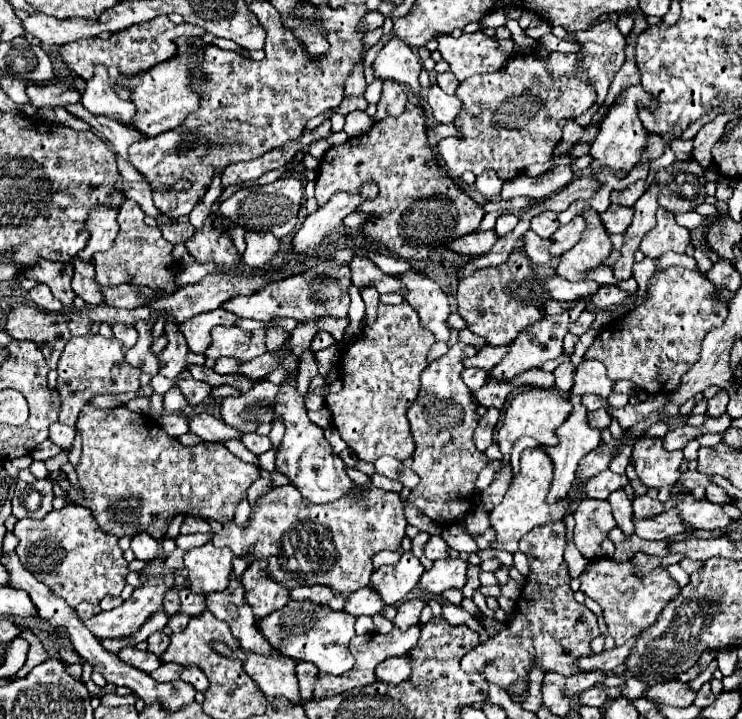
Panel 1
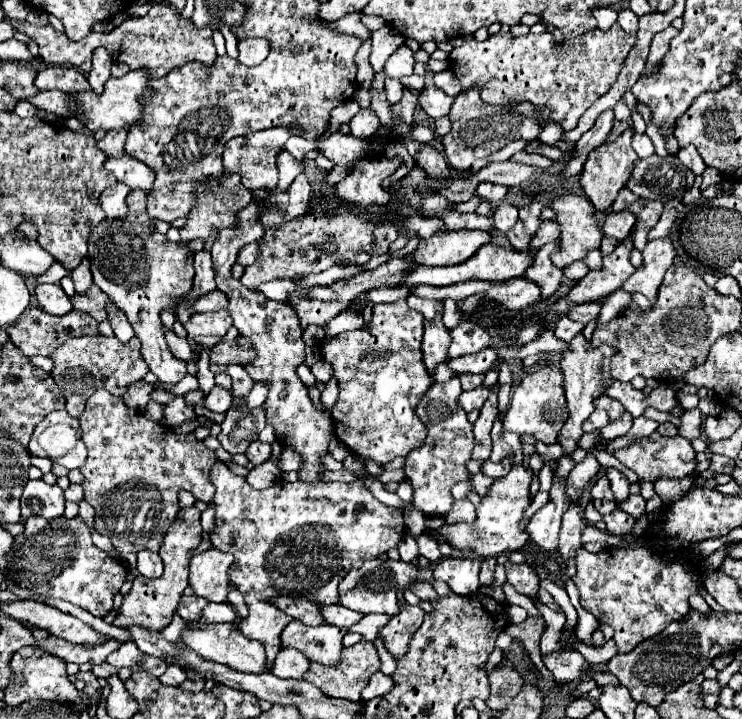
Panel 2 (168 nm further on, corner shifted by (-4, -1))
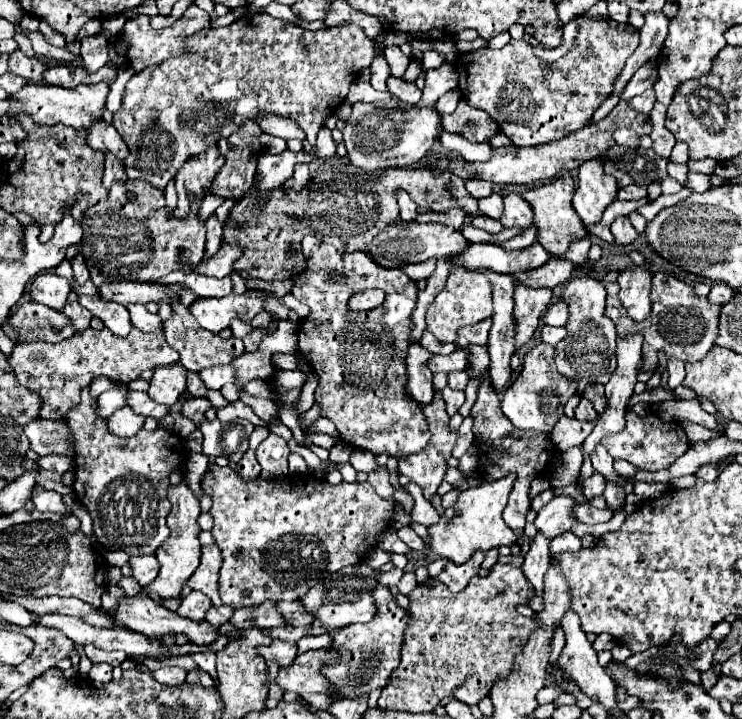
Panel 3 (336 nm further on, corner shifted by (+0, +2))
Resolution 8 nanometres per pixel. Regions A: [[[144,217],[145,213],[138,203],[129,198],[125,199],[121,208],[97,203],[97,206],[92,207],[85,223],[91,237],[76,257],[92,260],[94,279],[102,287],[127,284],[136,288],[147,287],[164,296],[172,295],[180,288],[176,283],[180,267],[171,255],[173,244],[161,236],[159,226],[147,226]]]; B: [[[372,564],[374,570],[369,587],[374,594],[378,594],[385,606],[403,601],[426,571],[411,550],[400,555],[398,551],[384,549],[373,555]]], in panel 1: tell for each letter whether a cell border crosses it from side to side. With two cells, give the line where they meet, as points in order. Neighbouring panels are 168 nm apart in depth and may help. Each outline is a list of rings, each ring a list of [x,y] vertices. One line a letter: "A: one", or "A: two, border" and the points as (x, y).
A: two, border (119, 208), (116, 217), (119, 228), (111, 245), (107, 249), (98, 251), (92, 259)
B: two, border (401, 555), (394, 564), (386, 563), (374, 570)

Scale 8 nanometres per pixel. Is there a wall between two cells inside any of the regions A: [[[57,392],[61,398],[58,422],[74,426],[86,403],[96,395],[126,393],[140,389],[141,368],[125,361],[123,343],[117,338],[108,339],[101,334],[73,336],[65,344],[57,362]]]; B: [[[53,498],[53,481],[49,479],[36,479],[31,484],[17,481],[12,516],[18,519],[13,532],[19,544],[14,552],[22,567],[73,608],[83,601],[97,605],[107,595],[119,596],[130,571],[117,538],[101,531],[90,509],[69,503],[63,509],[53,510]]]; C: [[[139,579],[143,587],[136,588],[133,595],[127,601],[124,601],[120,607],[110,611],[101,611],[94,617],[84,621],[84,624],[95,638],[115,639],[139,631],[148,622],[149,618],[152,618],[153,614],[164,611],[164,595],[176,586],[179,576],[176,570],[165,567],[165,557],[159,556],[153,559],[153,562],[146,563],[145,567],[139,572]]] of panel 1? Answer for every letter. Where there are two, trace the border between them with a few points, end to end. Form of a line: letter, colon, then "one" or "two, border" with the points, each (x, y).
A: one
B: two, border (52, 510), (40, 519), (26, 516), (18, 520)
C: one

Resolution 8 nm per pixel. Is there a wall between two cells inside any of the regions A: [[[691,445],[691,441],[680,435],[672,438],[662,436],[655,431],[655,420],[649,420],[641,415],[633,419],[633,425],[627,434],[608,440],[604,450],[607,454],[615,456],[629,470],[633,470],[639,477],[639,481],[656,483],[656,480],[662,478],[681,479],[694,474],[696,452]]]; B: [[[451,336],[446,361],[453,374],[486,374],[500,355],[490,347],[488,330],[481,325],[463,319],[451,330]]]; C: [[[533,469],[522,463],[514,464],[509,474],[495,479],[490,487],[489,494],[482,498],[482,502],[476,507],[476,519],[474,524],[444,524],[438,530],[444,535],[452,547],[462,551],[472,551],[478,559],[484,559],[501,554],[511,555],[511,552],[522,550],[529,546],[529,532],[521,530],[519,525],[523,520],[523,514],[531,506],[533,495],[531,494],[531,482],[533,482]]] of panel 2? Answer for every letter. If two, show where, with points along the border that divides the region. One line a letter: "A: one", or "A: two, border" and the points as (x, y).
A: two, border (654, 431), (625, 447), (618, 448), (612, 454)
B: two, border (489, 347), (465, 353), (447, 362)
C: one

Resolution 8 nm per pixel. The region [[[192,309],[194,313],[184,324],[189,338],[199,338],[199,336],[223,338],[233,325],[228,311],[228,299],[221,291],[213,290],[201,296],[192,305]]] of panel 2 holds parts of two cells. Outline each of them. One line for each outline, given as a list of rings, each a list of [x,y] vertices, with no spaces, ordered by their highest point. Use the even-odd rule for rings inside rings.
[[[213,290],[205,296],[201,296],[194,305],[192,305],[194,313],[204,313],[209,311],[218,311],[228,309],[228,299],[223,292]]]
[[[228,309],[209,311],[204,313],[193,313],[189,317],[184,328],[189,338],[199,336],[217,336],[223,338],[232,326],[232,318]]]

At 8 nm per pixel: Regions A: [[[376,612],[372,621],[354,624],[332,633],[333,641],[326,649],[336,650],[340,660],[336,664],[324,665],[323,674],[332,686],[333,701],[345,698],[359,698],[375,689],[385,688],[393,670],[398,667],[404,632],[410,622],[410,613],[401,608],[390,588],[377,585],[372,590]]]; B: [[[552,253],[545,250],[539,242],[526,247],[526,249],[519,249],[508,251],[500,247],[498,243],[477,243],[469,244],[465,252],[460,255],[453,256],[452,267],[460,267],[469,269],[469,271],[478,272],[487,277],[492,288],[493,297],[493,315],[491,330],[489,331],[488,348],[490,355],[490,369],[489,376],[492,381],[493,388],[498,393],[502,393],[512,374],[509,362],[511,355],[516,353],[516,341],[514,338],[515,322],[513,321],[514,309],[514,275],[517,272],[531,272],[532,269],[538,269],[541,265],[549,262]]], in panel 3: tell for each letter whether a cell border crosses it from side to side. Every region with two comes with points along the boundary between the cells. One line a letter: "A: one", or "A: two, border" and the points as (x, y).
A: one
B: two, border (477, 271), (484, 268), (488, 271), (505, 272), (511, 275)

